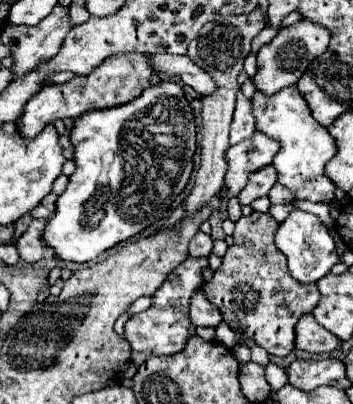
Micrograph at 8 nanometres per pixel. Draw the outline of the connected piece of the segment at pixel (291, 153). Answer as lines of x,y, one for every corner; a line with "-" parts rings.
290,85
274,95
256,91
252,97
256,129
280,143
280,151
272,165
278,171
278,183
288,187
296,199
308,199
314,203
334,201
334,183
326,179
326,163
336,155
336,143
328,129
314,121
310,107
296,85

